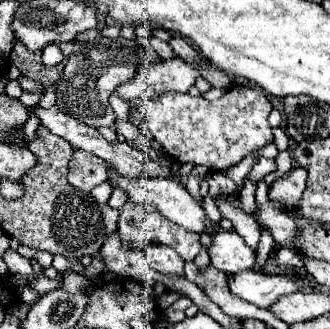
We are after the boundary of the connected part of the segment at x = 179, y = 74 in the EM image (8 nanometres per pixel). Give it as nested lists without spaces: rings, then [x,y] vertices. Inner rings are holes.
[[[169,58],[161,64],[145,62],[139,66],[137,76],[131,82],[121,84],[115,92],[125,100],[137,100],[137,98],[155,98],[165,92],[187,92],[193,84],[199,72],[185,64],[181,58]]]

